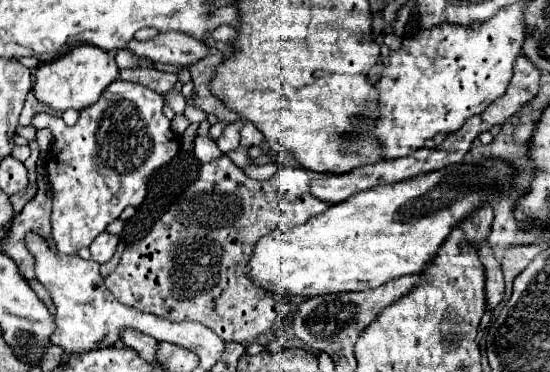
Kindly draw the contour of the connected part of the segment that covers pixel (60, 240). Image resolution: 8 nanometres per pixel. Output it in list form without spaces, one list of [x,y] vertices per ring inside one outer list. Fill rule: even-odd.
[[[115,80],[97,104],[81,110],[75,126],[67,126],[59,114],[49,112],[31,118],[35,128],[47,128],[53,134],[47,176],[53,192],[53,242],[59,254],[77,254],[127,206],[137,208],[147,196],[149,176],[177,156],[181,140],[171,130],[163,106],[161,94],[135,82]]]

